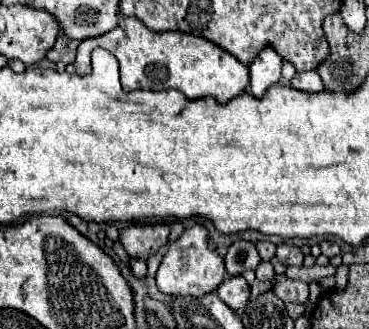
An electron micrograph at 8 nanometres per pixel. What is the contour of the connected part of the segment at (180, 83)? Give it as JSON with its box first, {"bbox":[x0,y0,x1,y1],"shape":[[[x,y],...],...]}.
{"bbox":[74,16,248,104],"shape":[[[122,16],[120,24],[108,34],[82,40],[78,46],[78,54],[74,60],[74,68],[78,76],[90,74],[90,54],[100,46],[116,56],[120,62],[120,78],[124,92],[132,90],[180,90],[190,100],[198,98],[214,98],[220,104],[238,96],[248,86],[248,66],[244,66],[238,58],[232,58],[220,46],[192,34],[184,32],[162,32],[156,34],[148,30],[138,18]]]}

